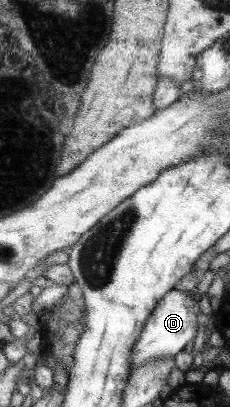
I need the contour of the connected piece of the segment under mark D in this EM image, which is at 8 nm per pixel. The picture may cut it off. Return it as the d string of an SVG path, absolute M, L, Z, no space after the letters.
M174 288L159 301L155 312L143 327L140 340L136 341L135 356L132 356L131 368L138 364L146 364L150 360L158 360L158 358L172 358L178 352L182 352L188 342L192 342L192 338L196 336L196 330L198 330L196 316L203 311L202 308L198 308L196 300L192 300L192 297L194 296L189 292Z

